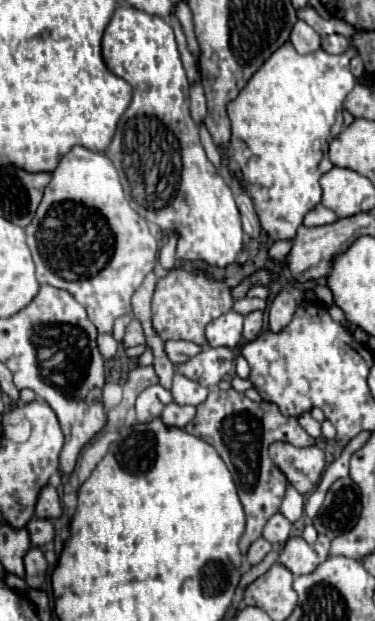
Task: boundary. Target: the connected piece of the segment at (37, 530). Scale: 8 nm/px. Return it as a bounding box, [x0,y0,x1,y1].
[27,518,53,548]

